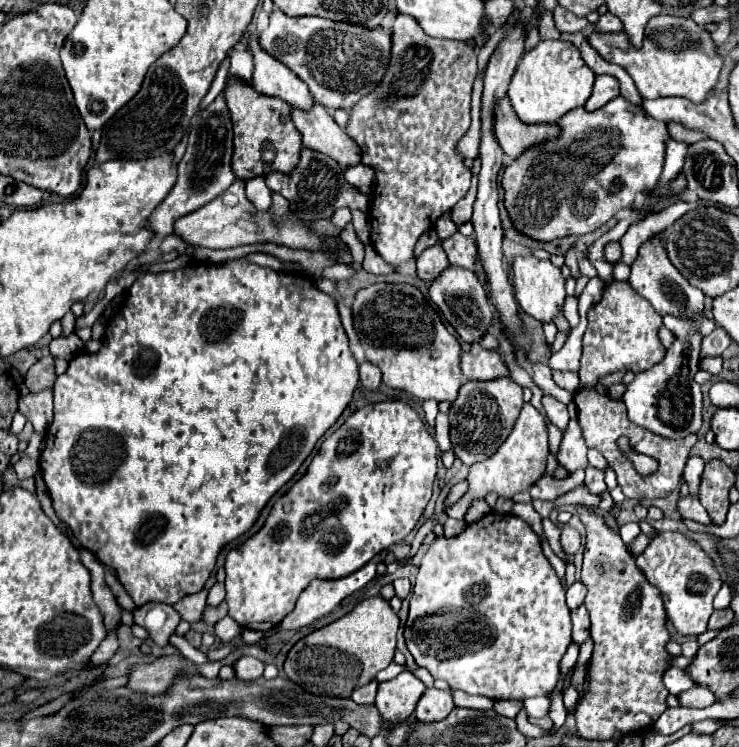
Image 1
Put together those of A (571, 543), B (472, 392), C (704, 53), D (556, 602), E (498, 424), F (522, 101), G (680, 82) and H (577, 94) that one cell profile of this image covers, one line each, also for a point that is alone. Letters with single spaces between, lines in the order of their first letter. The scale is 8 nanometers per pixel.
A
B E
C G
D
F H

